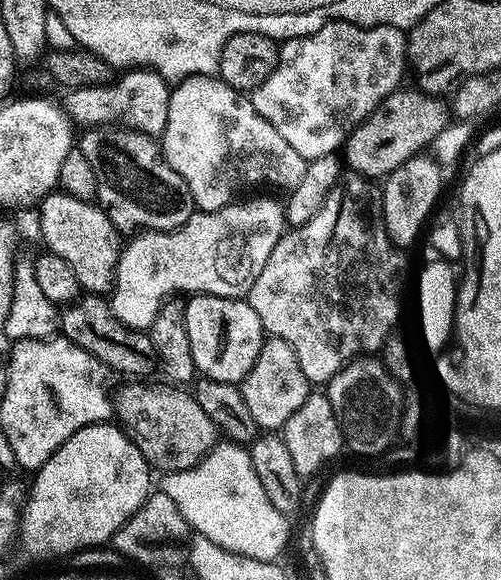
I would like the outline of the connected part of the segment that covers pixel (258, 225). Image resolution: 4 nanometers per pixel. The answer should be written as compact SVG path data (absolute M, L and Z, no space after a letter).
M248 199L237 202L230 206L223 207L218 211L201 211L197 210L187 221L180 227L174 228L173 231L145 231L133 234L132 239L123 244L120 252L120 260L116 263L116 277L110 292L110 306L112 313L116 317L116 322L128 329L148 329L151 328L152 322L158 317L163 310L166 297L172 297L175 291L188 291L187 293L195 293L198 295L217 295L218 297L226 297L227 299L243 299L248 294L248 290L254 285L254 281L258 281L258 273L262 273L262 268L266 266L266 261L270 258L270 253L274 253L274 245L278 245L281 236L286 232L286 224L284 221L284 209L278 202L272 199Z

